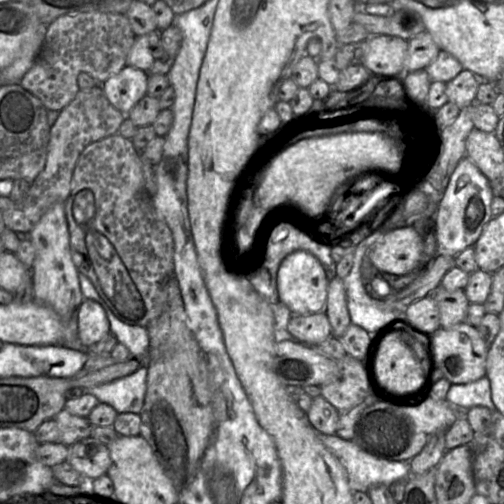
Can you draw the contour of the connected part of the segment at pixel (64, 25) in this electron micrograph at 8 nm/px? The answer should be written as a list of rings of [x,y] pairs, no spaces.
[[[89,11],[62,15],[47,27],[43,44],[35,61],[19,84],[37,97],[47,110],[61,111],[75,98],[80,90],[77,78],[81,72],[89,74],[99,84],[102,84],[127,65],[127,56],[135,40],[136,35],[125,14]]]

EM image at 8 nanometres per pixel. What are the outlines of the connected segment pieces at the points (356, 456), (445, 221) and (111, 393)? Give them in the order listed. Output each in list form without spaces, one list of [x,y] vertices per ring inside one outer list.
[[[318,433],[318,437],[345,467],[354,491],[367,492],[376,485],[390,486],[410,476],[407,461],[391,461],[373,456],[354,441],[344,440],[336,434]]]
[[[463,158],[454,170],[437,212],[437,255],[457,256],[467,247],[474,247],[492,219],[491,202],[494,189],[490,181],[469,159]]]
[[[141,366],[134,373],[113,380],[109,383],[92,387],[85,391],[95,396],[100,403],[108,404],[113,407],[118,414],[135,413],[140,414],[144,405],[144,398],[147,390],[148,367]]]

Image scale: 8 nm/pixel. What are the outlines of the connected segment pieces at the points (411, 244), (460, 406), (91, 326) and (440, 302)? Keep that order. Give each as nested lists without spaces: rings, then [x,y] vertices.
[[[410,226],[395,229],[380,238],[370,252],[370,260],[382,272],[405,275],[419,266],[421,253],[422,238]]]
[[[487,376],[466,384],[451,384],[446,400],[458,411],[466,411],[474,406],[484,406],[492,412],[497,410]]]
[[[84,299],[77,311],[78,337],[84,349],[98,343],[110,333],[105,311],[97,302]]]
[[[439,286],[431,295],[439,308],[442,328],[450,328],[465,321],[470,302],[463,289],[450,292]]]

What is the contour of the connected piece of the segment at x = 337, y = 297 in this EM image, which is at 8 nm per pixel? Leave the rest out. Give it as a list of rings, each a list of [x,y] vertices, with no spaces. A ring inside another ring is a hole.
[[[334,277],[328,285],[325,313],[332,328],[332,336],[341,338],[351,324],[343,279]]]

